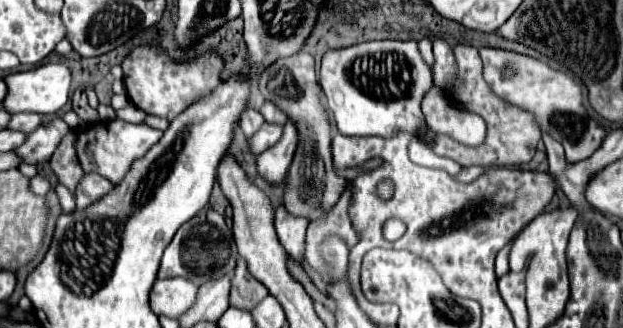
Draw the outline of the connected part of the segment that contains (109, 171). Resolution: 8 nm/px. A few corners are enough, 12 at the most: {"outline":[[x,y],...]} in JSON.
{"outline":[[120,118],[76,132],[82,170],[118,184],[160,130]]}

